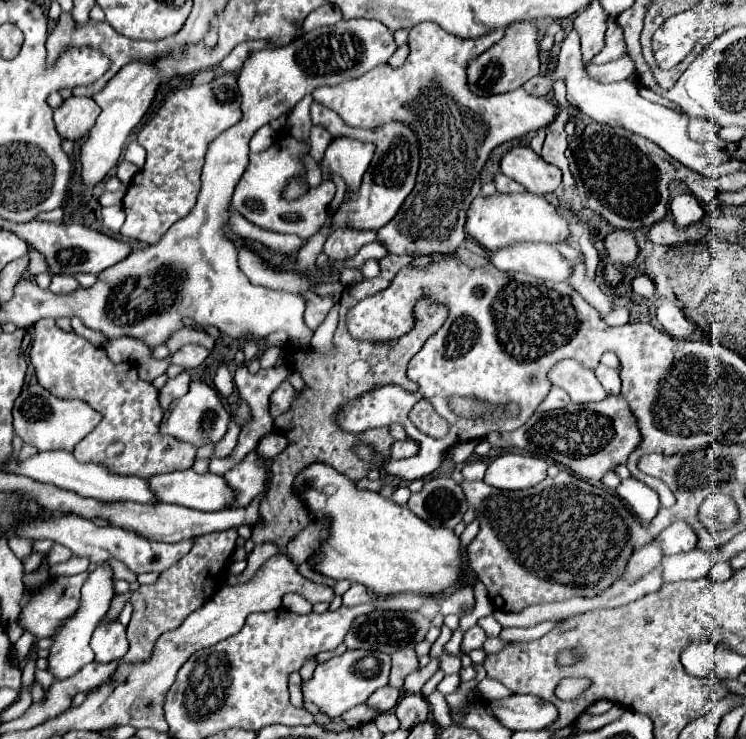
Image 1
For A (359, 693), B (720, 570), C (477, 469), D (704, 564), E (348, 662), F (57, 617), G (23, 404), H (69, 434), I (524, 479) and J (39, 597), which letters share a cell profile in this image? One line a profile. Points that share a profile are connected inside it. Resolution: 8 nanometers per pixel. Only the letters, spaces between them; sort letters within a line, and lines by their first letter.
A E
B
C
D
F J
G H
I

